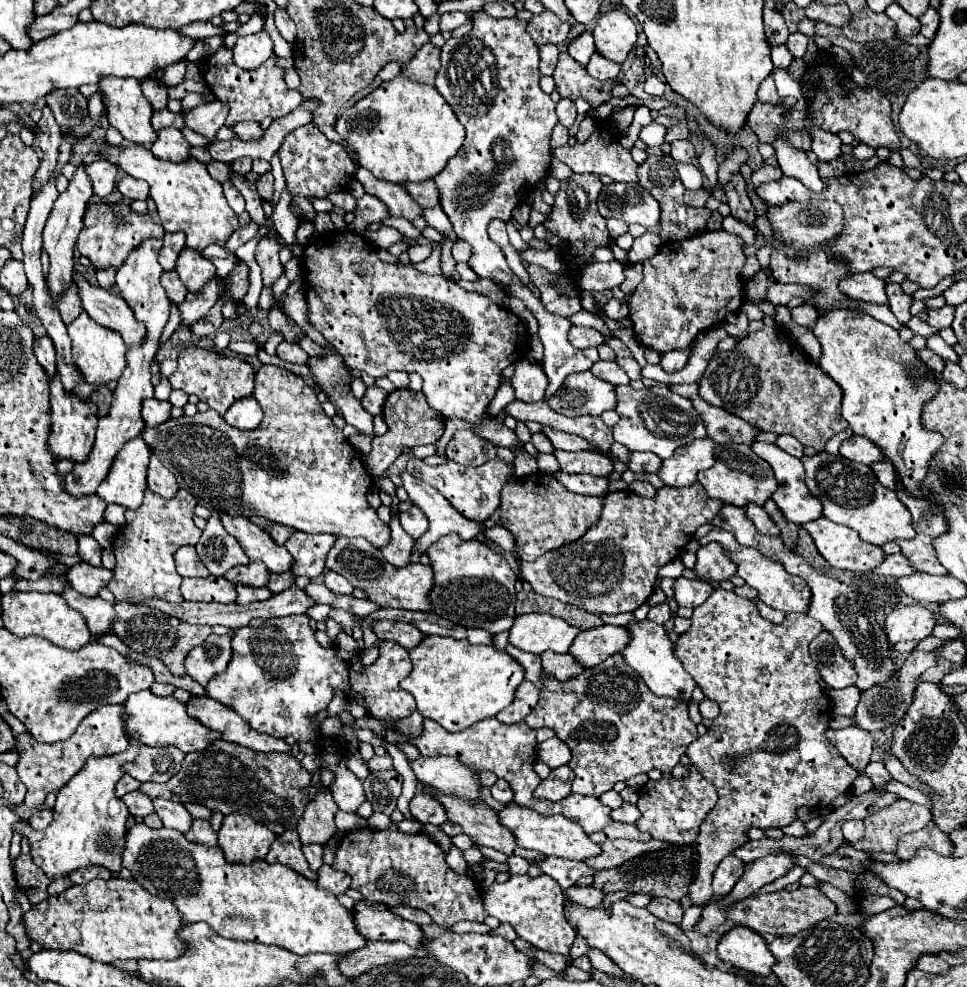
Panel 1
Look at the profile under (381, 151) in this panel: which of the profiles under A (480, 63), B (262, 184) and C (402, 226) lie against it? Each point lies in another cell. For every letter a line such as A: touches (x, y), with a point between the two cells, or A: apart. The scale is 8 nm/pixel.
A: touches (459, 123)
B: apart
C: apart

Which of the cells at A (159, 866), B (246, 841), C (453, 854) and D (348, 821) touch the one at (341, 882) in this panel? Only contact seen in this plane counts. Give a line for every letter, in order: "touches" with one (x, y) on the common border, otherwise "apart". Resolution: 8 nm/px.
A: touches (324, 889)
B: apart
C: apart
D: apart

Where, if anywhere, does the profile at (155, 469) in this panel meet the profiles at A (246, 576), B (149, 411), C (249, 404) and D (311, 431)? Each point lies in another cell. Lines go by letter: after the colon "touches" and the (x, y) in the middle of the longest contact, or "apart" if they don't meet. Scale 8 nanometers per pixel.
A: apart
B: apart
C: apart
D: touches (157, 455)

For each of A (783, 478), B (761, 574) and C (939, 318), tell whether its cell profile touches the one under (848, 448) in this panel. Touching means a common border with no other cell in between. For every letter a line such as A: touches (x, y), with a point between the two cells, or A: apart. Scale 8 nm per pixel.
A: apart
B: apart
C: apart

